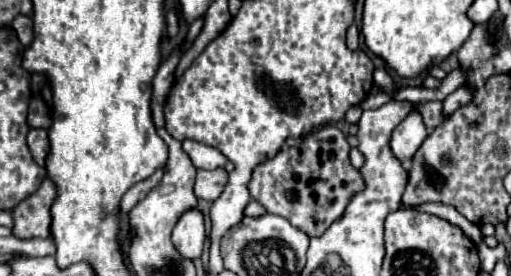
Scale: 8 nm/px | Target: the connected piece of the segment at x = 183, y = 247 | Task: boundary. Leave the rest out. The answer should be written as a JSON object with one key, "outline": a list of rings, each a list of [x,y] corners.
{"outline":[[[190,207],[178,217],[178,223],[172,229],[172,241],[180,255],[186,259],[198,259],[204,249],[204,215],[198,207]]]}

